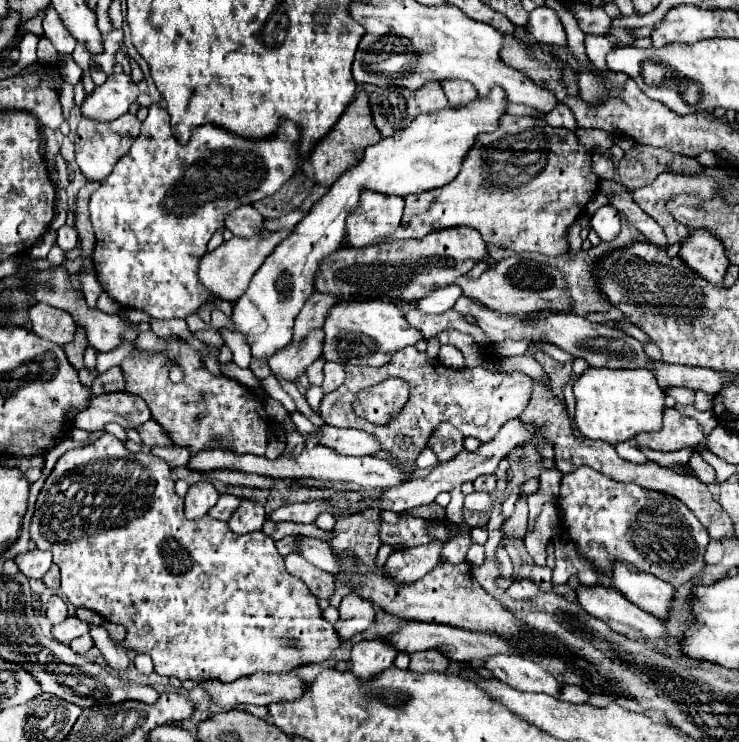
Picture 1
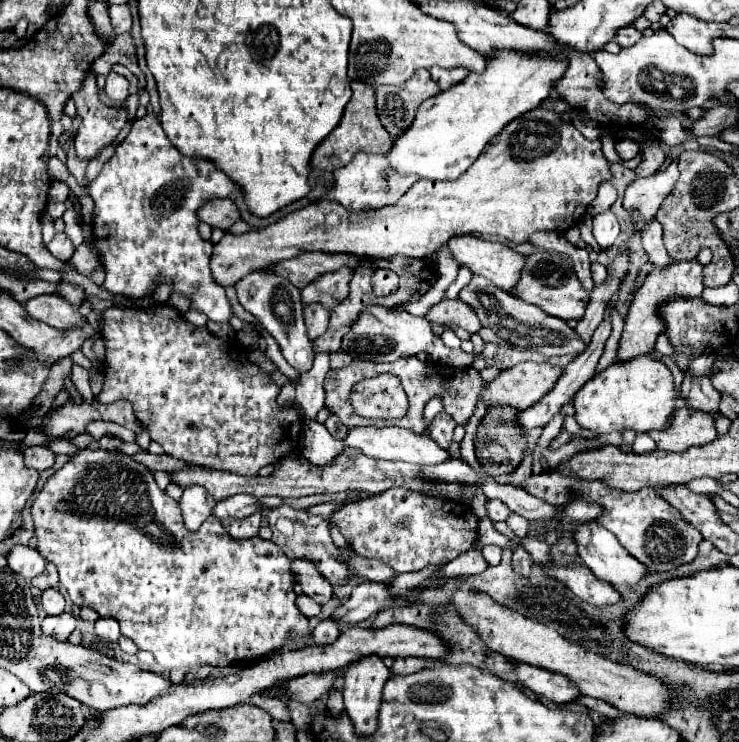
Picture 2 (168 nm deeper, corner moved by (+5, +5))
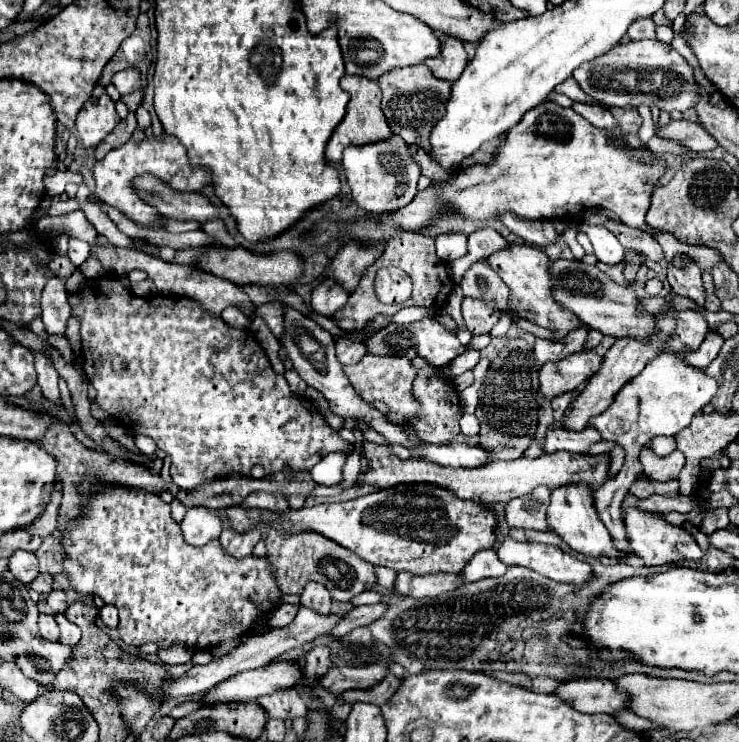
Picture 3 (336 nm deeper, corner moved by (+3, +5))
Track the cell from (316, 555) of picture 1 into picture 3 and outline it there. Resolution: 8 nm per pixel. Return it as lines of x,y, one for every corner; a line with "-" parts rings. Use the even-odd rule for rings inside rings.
401,571
397,575
395,591
407,597
437,597
447,591
455,591
465,583
461,573
433,573
433,575
411,575

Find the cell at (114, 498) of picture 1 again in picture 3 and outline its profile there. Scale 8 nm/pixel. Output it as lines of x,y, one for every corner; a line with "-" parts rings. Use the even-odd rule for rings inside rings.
83,483
79,487
81,495
85,495
85,515
81,515
81,519
77,519
77,527
73,527
73,531
69,531
69,535
63,535
61,545
65,549
65,575
71,579
73,589
83,595
83,597
93,597
99,595
103,597
105,603
111,603
119,609
119,637
123,643
127,645
143,645
143,643
157,643
159,647
169,647
169,645
187,645
193,647
195,651
203,651
209,647
219,645
225,639
239,639
245,637
255,621
261,617
263,611
279,605
279,597
281,591
277,587
277,583
271,579
271,571
269,571
269,561
265,557
245,557
245,559
233,559
233,557
225,557
221,553
221,543
215,539
213,543
207,543
207,547
189,547
185,545
185,541
181,539
181,529
179,525
171,519
171,507
167,503
163,503
159,499
159,495
149,495
145,491
125,491
125,487
93,487
93,483

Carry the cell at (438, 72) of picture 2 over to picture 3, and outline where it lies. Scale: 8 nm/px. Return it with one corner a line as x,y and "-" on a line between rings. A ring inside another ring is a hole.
441,35
441,51
433,59
425,59
425,65
437,75
439,79
457,81
467,65
467,53
463,49
463,43
459,39
453,39
451,35

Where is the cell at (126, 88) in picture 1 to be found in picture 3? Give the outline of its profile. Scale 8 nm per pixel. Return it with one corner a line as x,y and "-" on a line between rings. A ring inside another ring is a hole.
123,69
123,71
119,71
113,77
113,85
117,87
117,91
121,95
141,89
141,73
139,73
139,69

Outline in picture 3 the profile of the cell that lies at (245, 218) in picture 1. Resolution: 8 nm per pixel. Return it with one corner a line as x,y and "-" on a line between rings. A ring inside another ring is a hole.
139,175
133,179
133,187
137,189
137,195
153,205
163,217
199,223
217,219
217,207
213,207
203,195
175,191
153,175

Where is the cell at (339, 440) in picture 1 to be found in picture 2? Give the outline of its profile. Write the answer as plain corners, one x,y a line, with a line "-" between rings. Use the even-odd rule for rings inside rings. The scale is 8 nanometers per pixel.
353,427
353,429
349,429
343,443
347,447
359,449
367,457
387,459
387,461
407,461
407,463
423,465
423,463
441,463
443,459
449,459
449,453
445,449
437,447
437,443
429,435
417,435
417,433
401,429
401,427
385,427
385,429
379,429
379,427

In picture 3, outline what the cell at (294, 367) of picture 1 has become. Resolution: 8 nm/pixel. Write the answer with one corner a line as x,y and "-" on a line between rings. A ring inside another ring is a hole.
325,279
313,289
311,307
321,315
331,317
333,311
337,311
337,307
345,305
347,297
349,297
349,291
343,285
339,285
335,279

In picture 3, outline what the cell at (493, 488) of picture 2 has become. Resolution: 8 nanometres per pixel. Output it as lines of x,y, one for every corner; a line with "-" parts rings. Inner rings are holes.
571,483
561,485
553,489
551,493
551,505
549,505
549,517
547,517
551,529
575,551
579,551
585,557
609,557
613,561
621,561
623,557
613,547
613,539
607,531
607,527
601,523
595,505
593,505
593,489
589,489
585,483

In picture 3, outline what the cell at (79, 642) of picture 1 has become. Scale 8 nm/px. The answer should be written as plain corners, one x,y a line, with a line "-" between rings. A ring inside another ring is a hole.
55,615
55,621
59,623
59,629
61,629
59,643
65,643
65,645
69,645
69,647
75,647
77,641
81,639
81,629
77,629
75,623
67,621
65,615

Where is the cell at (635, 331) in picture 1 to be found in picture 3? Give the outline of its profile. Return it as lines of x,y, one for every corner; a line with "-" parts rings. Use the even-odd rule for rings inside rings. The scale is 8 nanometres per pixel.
709,333
697,351
685,351
685,355
681,357
685,357
687,363
693,363
695,367
705,369
717,357
721,345
723,345
723,339
717,333

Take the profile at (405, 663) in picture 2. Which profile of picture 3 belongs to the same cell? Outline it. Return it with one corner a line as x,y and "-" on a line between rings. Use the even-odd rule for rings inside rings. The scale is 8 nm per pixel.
389,673
389,675
379,683
379,687
373,687
373,689
369,689
369,691
365,691
365,689
347,691
347,693
343,695
343,701
349,703
349,705
353,705
353,703
357,703
357,701
383,705
383,703
387,703
387,701
393,697
393,693
397,691
397,687
399,687
399,681
395,679
395,675

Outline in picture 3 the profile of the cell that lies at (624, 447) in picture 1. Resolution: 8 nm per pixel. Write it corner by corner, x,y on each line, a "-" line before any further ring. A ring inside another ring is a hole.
657,437
651,441
651,449
657,453
657,455
669,455
677,449
677,443
675,443
675,437

